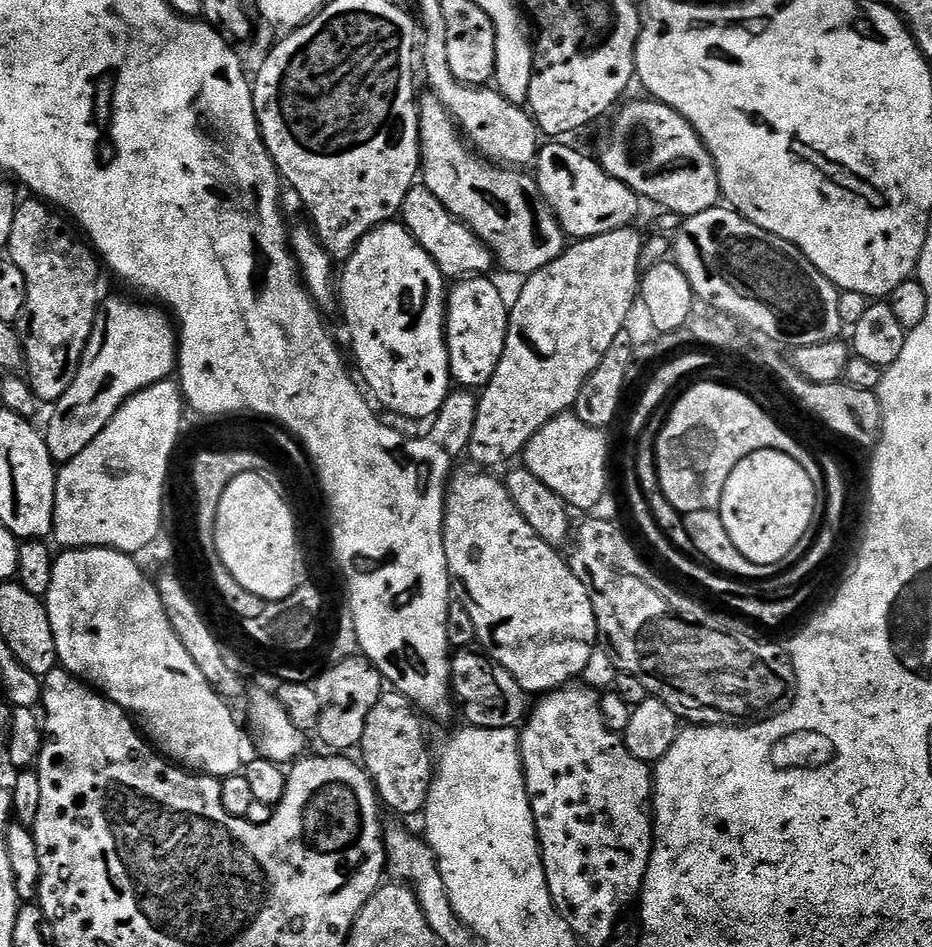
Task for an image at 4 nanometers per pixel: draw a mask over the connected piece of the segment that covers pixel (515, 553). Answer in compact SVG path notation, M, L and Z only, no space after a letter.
M484 470L472 471L476 472L457 471L449 479L444 498L444 549L448 563L448 578L452 582L452 592L466 606L466 610L470 610L470 618L474 618L474 630L479 647L506 670L510 670L510 674L514 674L518 686L522 686L524 692L529 694L553 692L555 688L563 688L565 684L573 683L577 678L583 677L580 675L587 670L588 663L592 660L592 651L596 648L596 640L598 641L598 629L590 594L586 586L582 586L582 582L574 574L571 563L565 557L563 560L557 549L551 548L546 542L542 542L542 538L538 538L538 534L534 534L534 526L530 526L518 510L518 506L514 506L508 493L507 483L501 477L499 480L496 474L489 474Z

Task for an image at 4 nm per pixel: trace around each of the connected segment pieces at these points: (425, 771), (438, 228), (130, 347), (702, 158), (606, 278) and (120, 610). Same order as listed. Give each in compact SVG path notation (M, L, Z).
M395 690L381 692L378 702L374 702L374 710L370 710L370 718L366 718L366 730L362 730L362 738L358 745L359 759L362 767L368 772L380 803L385 809L397 812L400 816L419 817L428 802L434 779L434 752L428 749L428 736L424 733L421 713L416 705L402 693Z
M413 186L406 194L406 202L400 211L402 223L408 233L434 258L438 270L445 278L467 278L491 273L494 257L492 251L482 243L461 220L456 218L430 190L423 186Z
M116 296L101 303L94 330L80 359L78 374L74 374L70 390L66 390L66 394L51 405L52 417L42 435L57 465L70 462L70 458L78 458L78 454L82 454L82 450L86 450L86 446L90 446L90 442L106 430L110 418L118 414L120 407L131 396L160 380L169 379L177 367L178 332L169 313L132 300Z
M643 99L625 103L619 109L621 112L615 113L616 121L608 132L608 141L598 153L606 174L630 185L645 201L653 200L679 218L717 207L722 200L718 170L700 135L670 106L659 100Z
M629 226L614 230L611 234L598 234L589 240L569 243L554 262L542 266L523 281L524 289L513 299L508 313L508 333L498 370L494 378L479 393L474 418L474 434L466 453L473 465L484 470L496 470L499 464L523 453L524 448L555 416L565 415L575 405L582 386L594 374L598 362L606 358L614 338L625 331L632 307L637 307L642 279L640 255L645 237Z
M70 548L61 551L56 556L54 578L50 582L46 603L48 605L50 626L54 630L57 661L73 676L79 676L81 680L87 682L97 692L107 696L119 708L123 708L129 716L135 718L139 727L146 733L147 739L169 761L175 762L185 769L195 770L205 776L217 778L235 776L245 767L246 755L244 756L244 736L240 733L240 728L236 725L236 720L232 717L231 710L228 709L231 708L229 701L219 696L210 686L210 682L206 682L206 677L202 675L202 670L198 670L198 666L194 666L194 658L190 658L190 653L186 650L186 646L182 646L178 634L174 634L174 626L170 626L170 618L166 614L166 606L162 606L162 598L158 594L155 583L150 579L150 576L148 580L147 574L132 560L135 559L129 553L119 552L113 548Z

